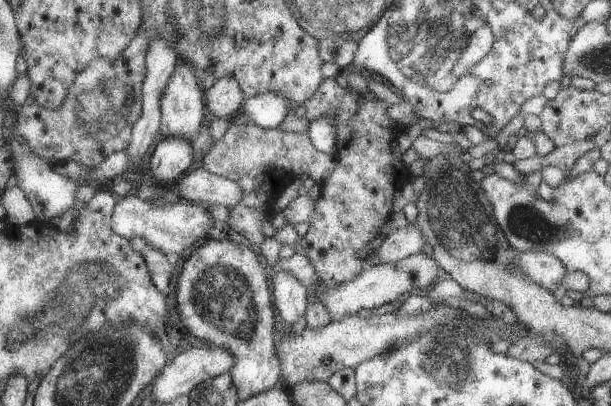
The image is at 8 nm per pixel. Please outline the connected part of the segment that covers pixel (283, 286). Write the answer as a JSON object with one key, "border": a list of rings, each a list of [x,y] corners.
{"border":[[[274,272],[272,276],[272,292],[274,308],[278,308],[278,316],[286,327],[290,327],[306,308],[307,288],[286,272]]]}

